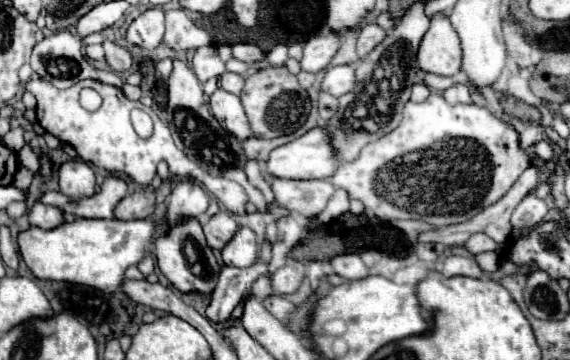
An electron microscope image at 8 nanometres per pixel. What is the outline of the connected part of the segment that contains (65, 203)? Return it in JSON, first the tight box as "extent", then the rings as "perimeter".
{"extent":[42,178,126,218],"perimeter":[[[106,178],[100,192],[86,200],[70,200],[60,192],[46,192],[42,196],[44,204],[54,204],[76,218],[114,218],[116,204],[126,196],[126,182],[120,178]]]}

